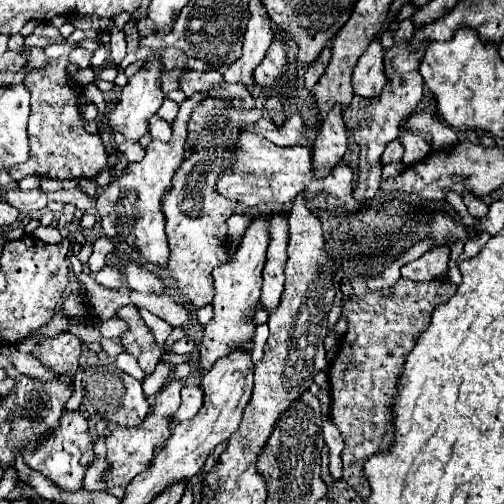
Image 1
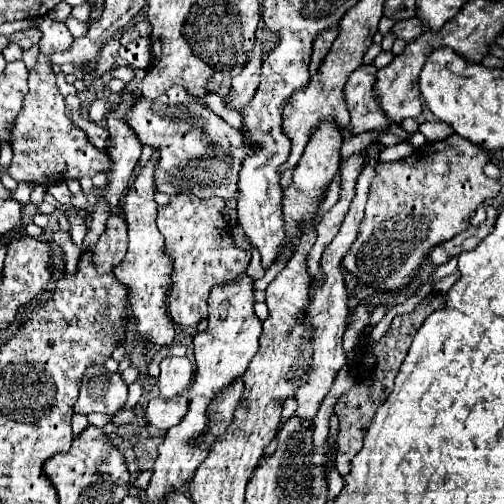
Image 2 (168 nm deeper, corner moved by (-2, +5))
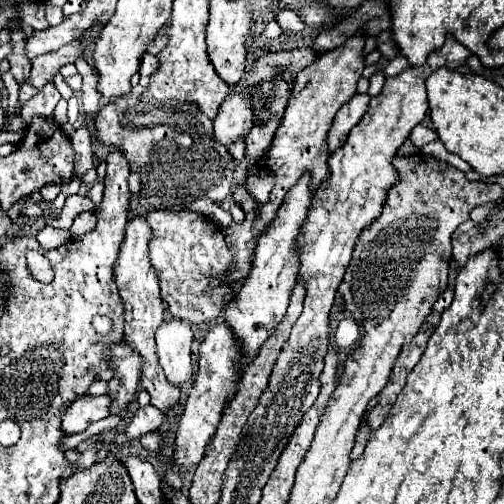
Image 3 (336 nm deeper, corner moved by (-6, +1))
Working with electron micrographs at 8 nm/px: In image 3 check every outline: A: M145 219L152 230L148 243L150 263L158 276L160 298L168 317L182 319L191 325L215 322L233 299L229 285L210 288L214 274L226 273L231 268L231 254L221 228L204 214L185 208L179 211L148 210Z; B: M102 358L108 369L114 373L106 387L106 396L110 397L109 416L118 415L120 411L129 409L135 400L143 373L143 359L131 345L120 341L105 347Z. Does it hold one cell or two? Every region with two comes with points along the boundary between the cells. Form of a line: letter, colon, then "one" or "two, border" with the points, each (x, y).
A: one
B: one

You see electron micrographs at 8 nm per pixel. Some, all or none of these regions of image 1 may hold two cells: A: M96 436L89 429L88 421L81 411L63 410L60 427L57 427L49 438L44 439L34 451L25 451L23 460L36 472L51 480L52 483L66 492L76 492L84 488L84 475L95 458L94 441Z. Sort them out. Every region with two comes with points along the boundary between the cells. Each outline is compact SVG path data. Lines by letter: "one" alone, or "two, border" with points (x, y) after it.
A: one

